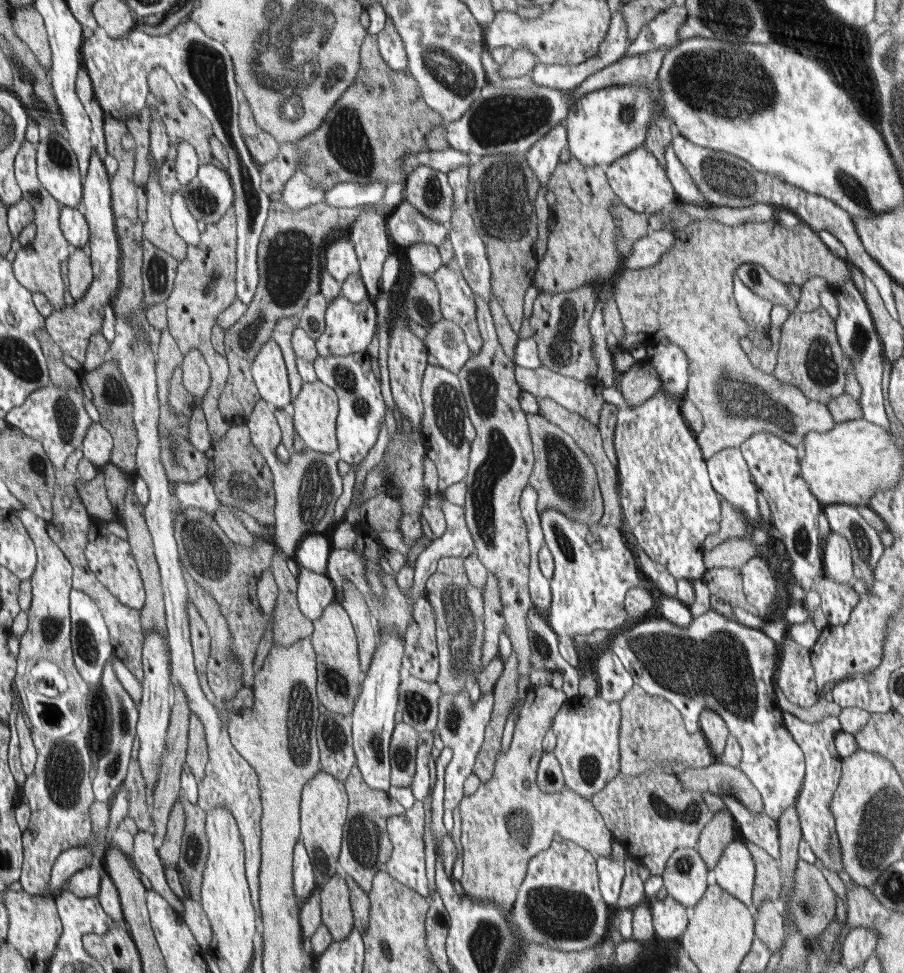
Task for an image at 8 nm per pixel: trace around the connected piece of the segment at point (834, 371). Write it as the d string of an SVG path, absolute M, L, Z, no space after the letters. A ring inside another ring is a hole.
M822 306L810 314L792 314L780 327L780 344L792 346L792 336L796 340L794 356L778 356L773 374L778 380L793 384L808 397L824 404L845 392L846 367L843 350L837 339L835 322Z

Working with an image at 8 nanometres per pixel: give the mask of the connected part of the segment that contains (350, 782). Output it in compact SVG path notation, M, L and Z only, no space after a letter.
M354 766L345 781L348 798L347 822L343 828L339 868L342 874L352 877L370 895L374 877L380 870L386 871L386 863L393 851L393 844L387 839L386 821L388 817L402 815L405 809L396 800L390 798L388 792L370 790L362 780L358 766Z

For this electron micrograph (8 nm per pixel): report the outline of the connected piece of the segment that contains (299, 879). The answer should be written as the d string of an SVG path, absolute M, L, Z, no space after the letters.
M301 838L293 850L292 888L300 903L304 903L316 888L312 861Z

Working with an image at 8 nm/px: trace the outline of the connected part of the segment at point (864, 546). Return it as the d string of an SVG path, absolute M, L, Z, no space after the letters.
M830 504L824 510L831 530L842 535L850 544L854 579L864 579L869 588L878 559L885 551L876 531L853 505Z

